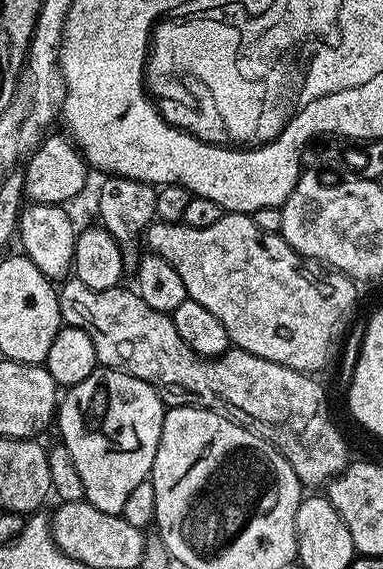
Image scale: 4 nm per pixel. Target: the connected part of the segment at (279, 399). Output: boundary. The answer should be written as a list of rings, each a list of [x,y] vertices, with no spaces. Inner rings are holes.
[[[70,277],[61,284],[58,291],[63,324],[84,329],[84,333],[92,337],[92,345],[96,345],[96,357],[103,368],[123,371],[152,385],[158,390],[158,396],[167,408],[203,407],[231,419],[244,429],[253,431],[266,443],[278,449],[288,461],[288,465],[292,465],[298,480],[307,488],[321,488],[336,478],[341,471],[346,470],[352,456],[346,448],[345,437],[338,432],[338,427],[330,416],[326,391],[314,380],[317,378],[313,374],[288,369],[284,365],[276,365],[276,361],[264,361],[264,357],[256,357],[252,353],[237,349],[227,349],[223,355],[213,357],[198,355],[182,340],[180,333],[176,333],[176,325],[170,315],[160,313],[156,309],[148,309],[148,305],[144,305],[137,291],[125,291],[124,288],[125,286],[119,285],[97,291],[88,289],[88,285]]]

